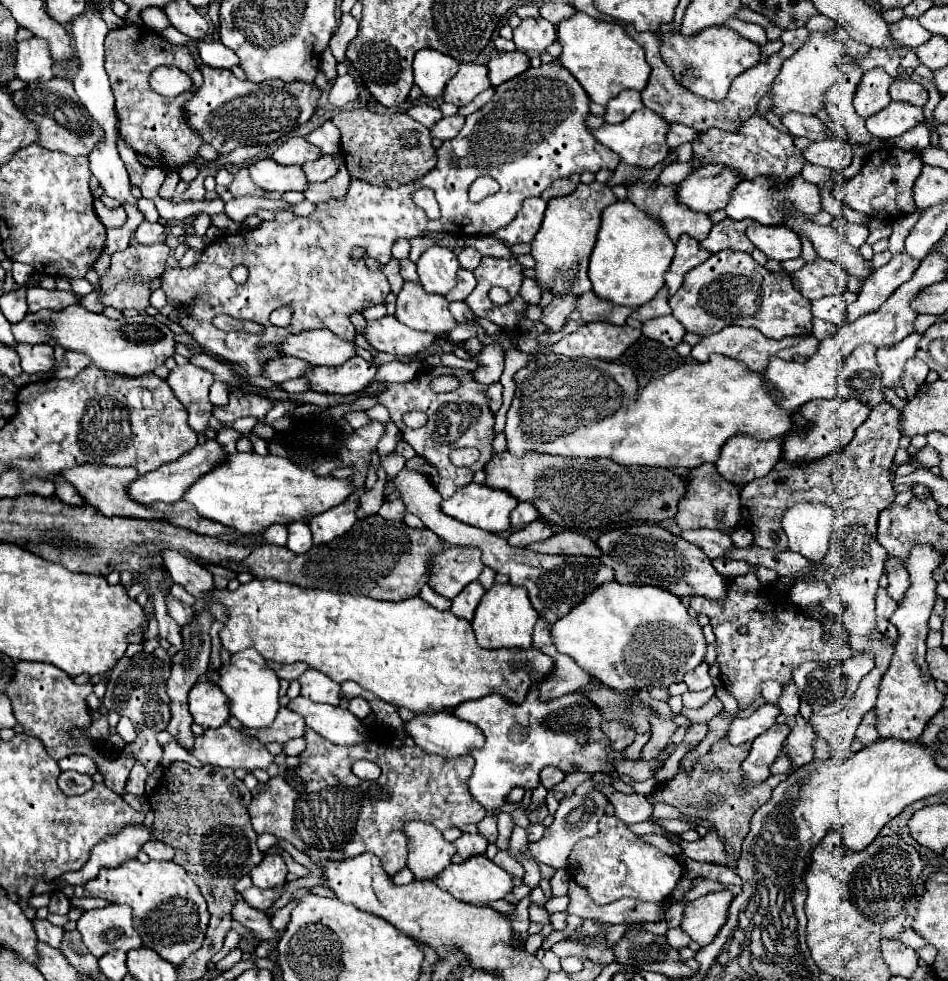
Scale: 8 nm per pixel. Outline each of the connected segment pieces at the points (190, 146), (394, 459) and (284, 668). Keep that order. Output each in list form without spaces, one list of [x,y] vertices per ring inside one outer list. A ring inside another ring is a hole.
[[[124,25],[114,29],[106,35],[106,55],[104,67],[110,77],[110,85],[116,97],[116,111],[120,117],[120,131],[122,137],[132,145],[132,149],[140,155],[146,155],[156,161],[156,165],[184,165],[196,157],[198,147],[202,145],[188,125],[184,123],[180,107],[198,91],[202,85],[202,75],[198,71],[196,61],[192,59],[190,51],[182,45],[166,43],[158,33],[150,31],[148,27],[132,27]],[[160,65],[174,65],[182,69],[192,79],[192,89],[180,93],[178,97],[162,97],[152,91],[148,77],[152,69]]]
[[[390,453],[390,455],[382,457],[382,459],[380,459],[380,463],[382,463],[382,467],[386,469],[388,477],[392,477],[392,475],[396,475],[396,471],[400,471],[400,469],[404,467],[406,459],[404,459],[402,455],[398,455],[398,453]]]
[[[270,661],[270,667],[276,671],[276,675],[280,677],[280,679],[288,679],[288,681],[294,681],[294,679],[298,679],[306,669],[308,669],[308,665],[306,663],[292,663],[292,665],[278,665],[278,663],[272,663]]]

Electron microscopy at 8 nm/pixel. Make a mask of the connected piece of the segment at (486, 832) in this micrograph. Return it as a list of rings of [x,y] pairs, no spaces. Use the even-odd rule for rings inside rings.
[[[488,813],[478,825],[478,833],[482,835],[482,837],[486,837],[488,839],[488,843],[496,843],[496,837],[498,837],[498,829],[496,829],[496,815],[492,815],[492,813]]]

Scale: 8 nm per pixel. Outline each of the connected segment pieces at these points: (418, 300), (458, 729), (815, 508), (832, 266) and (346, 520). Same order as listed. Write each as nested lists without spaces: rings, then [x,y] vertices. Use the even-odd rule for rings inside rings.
[[[404,281],[398,301],[396,301],[396,319],[412,329],[428,331],[432,335],[448,333],[458,323],[448,311],[448,301],[442,295],[432,295],[422,289],[420,283]]]
[[[448,711],[414,715],[410,721],[404,723],[404,731],[406,731],[406,735],[410,735],[414,739],[414,743],[418,747],[422,747],[428,753],[438,753],[442,757],[460,757],[460,755],[466,755],[470,749],[484,745],[484,735],[480,733],[480,729],[476,725],[456,719]]]
[[[822,503],[792,505],[784,513],[782,527],[784,527],[786,535],[788,535],[788,549],[800,553],[802,557],[806,557],[810,561],[822,561],[826,551],[828,551],[830,535],[834,531],[834,511],[828,505],[822,505]]]
[[[822,257],[794,271],[794,277],[798,279],[800,293],[810,301],[826,295],[842,295],[848,285],[848,273],[838,263]]]
[[[364,485],[361,490],[356,491],[346,503],[336,505],[316,517],[312,517],[308,521],[310,529],[312,529],[312,541],[314,545],[322,545],[322,543],[330,543],[332,539],[344,535],[346,531],[352,529],[352,525],[356,523],[356,505],[358,499],[366,492]]]

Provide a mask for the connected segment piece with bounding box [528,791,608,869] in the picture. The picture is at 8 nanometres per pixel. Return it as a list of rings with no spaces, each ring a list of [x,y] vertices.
[[[594,791],[590,795],[572,795],[570,799],[562,799],[556,815],[554,815],[554,823],[544,831],[544,837],[536,843],[530,843],[530,855],[544,865],[550,865],[554,869],[564,869],[568,865],[568,855],[572,851],[572,847],[588,835],[596,833],[598,821],[604,815],[604,807],[608,805],[608,799],[602,797],[602,793]]]

